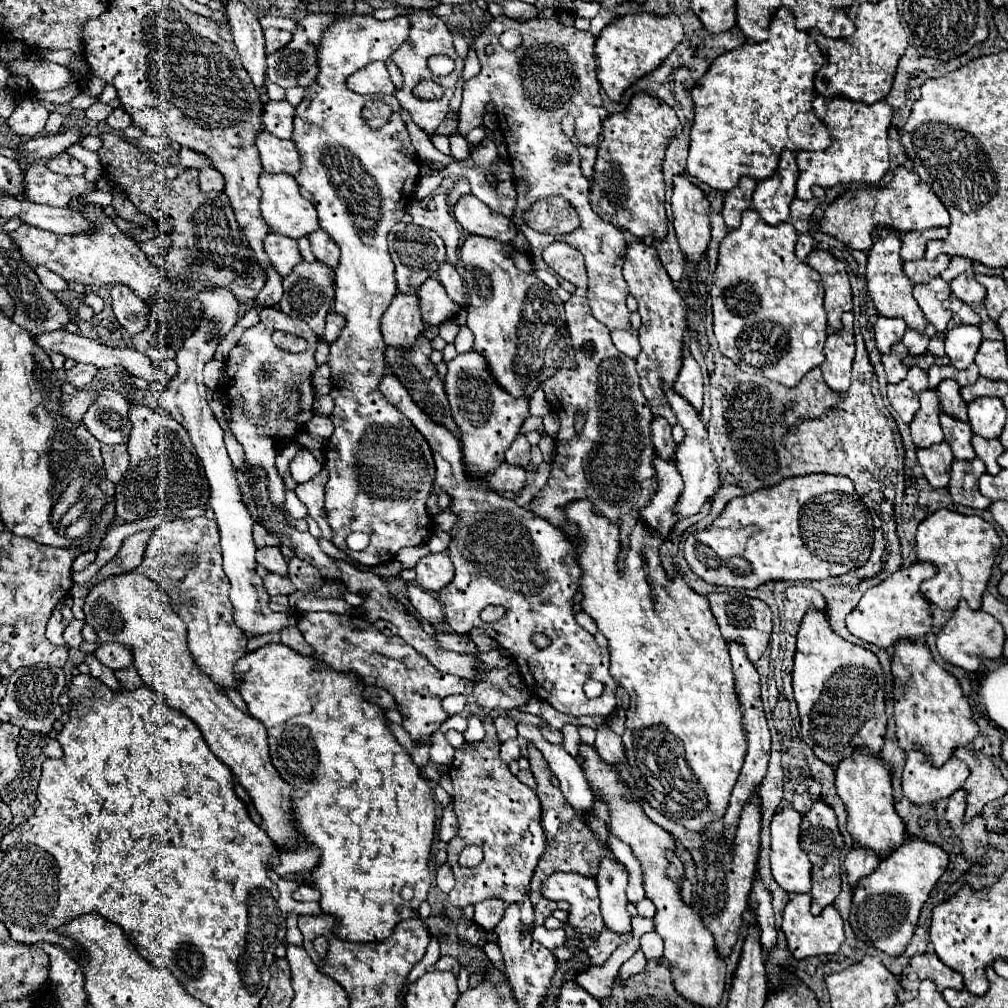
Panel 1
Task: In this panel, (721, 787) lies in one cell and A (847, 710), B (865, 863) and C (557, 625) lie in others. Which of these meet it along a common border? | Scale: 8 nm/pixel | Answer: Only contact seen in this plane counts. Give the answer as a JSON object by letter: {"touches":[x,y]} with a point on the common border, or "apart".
{"A":"apart","B":"apart","C":{"touches":[578,563]}}

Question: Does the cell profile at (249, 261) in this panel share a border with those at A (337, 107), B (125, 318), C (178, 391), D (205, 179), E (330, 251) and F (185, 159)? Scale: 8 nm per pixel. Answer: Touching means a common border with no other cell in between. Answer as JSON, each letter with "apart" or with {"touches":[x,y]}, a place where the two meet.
{"A":"apart","B":{"touches":[145,328]},"C":{"touches":[199,308]},"D":{"touches":[204,189]},"E":"apart","F":{"touches":[189,169]}}

